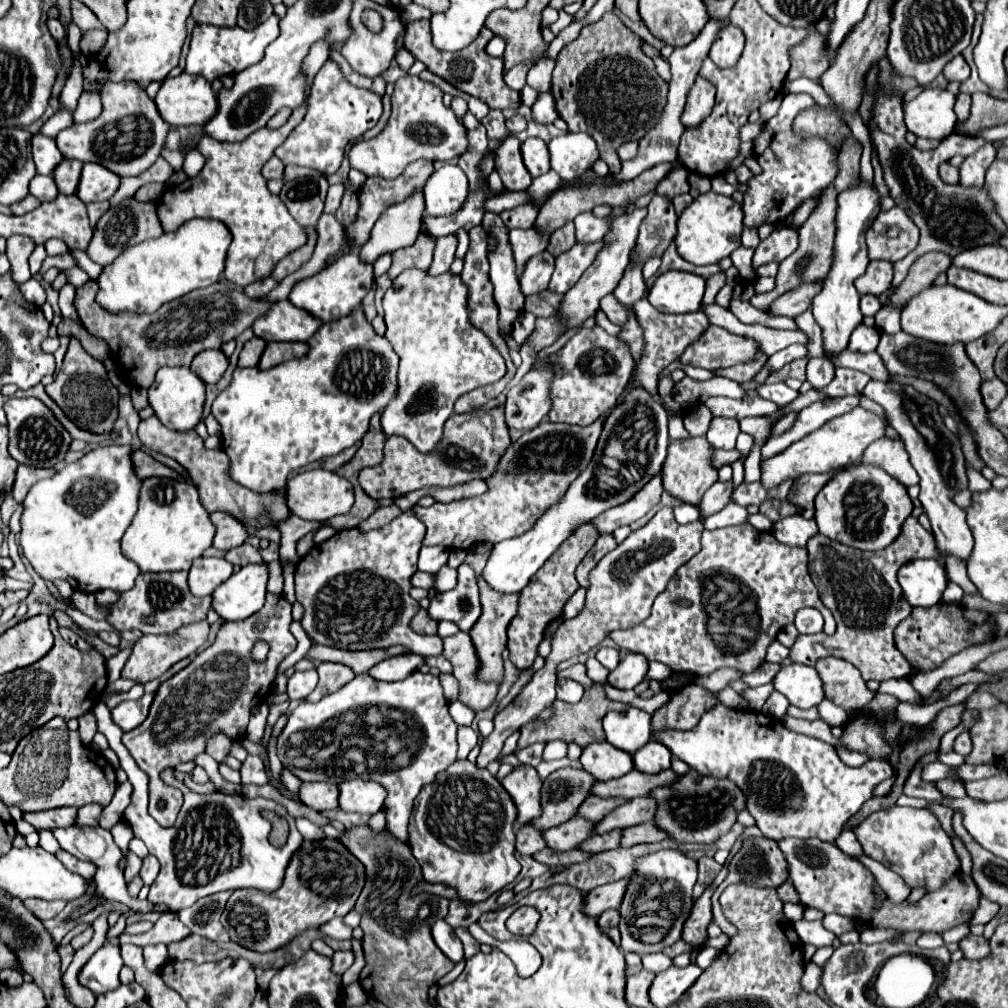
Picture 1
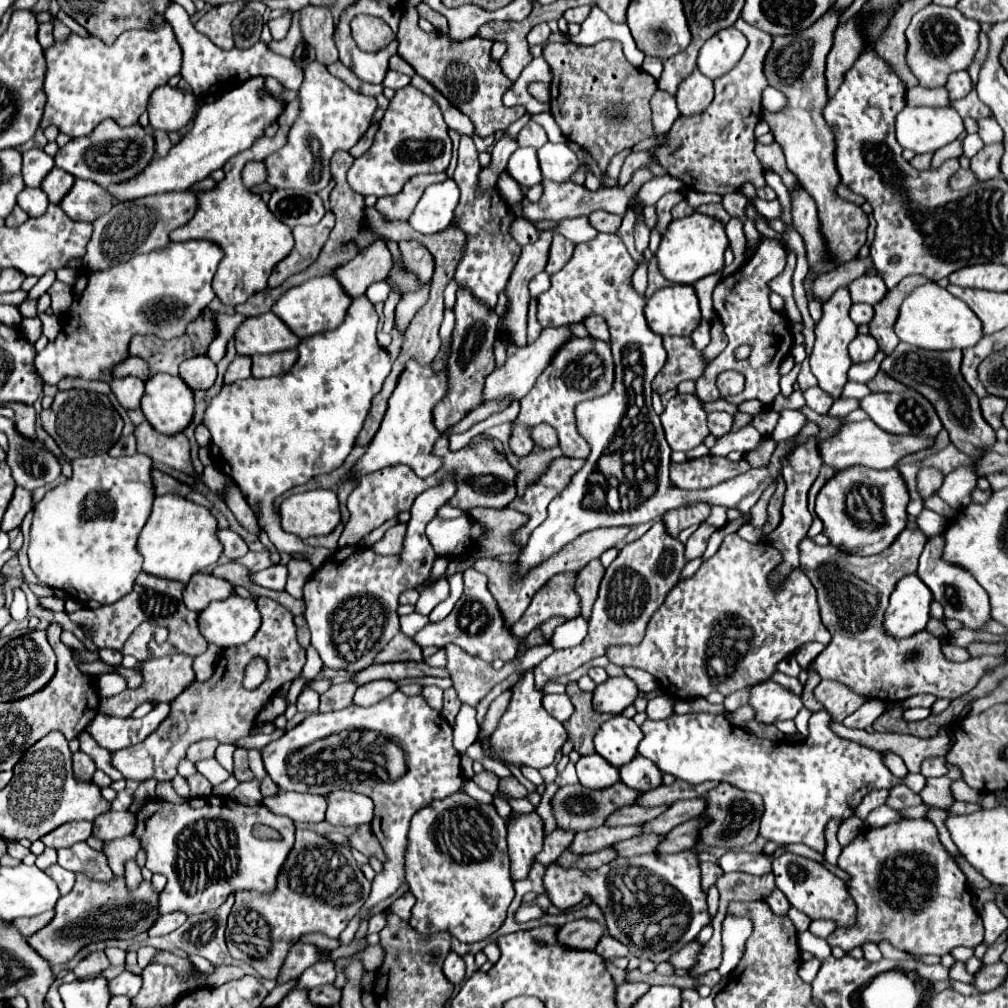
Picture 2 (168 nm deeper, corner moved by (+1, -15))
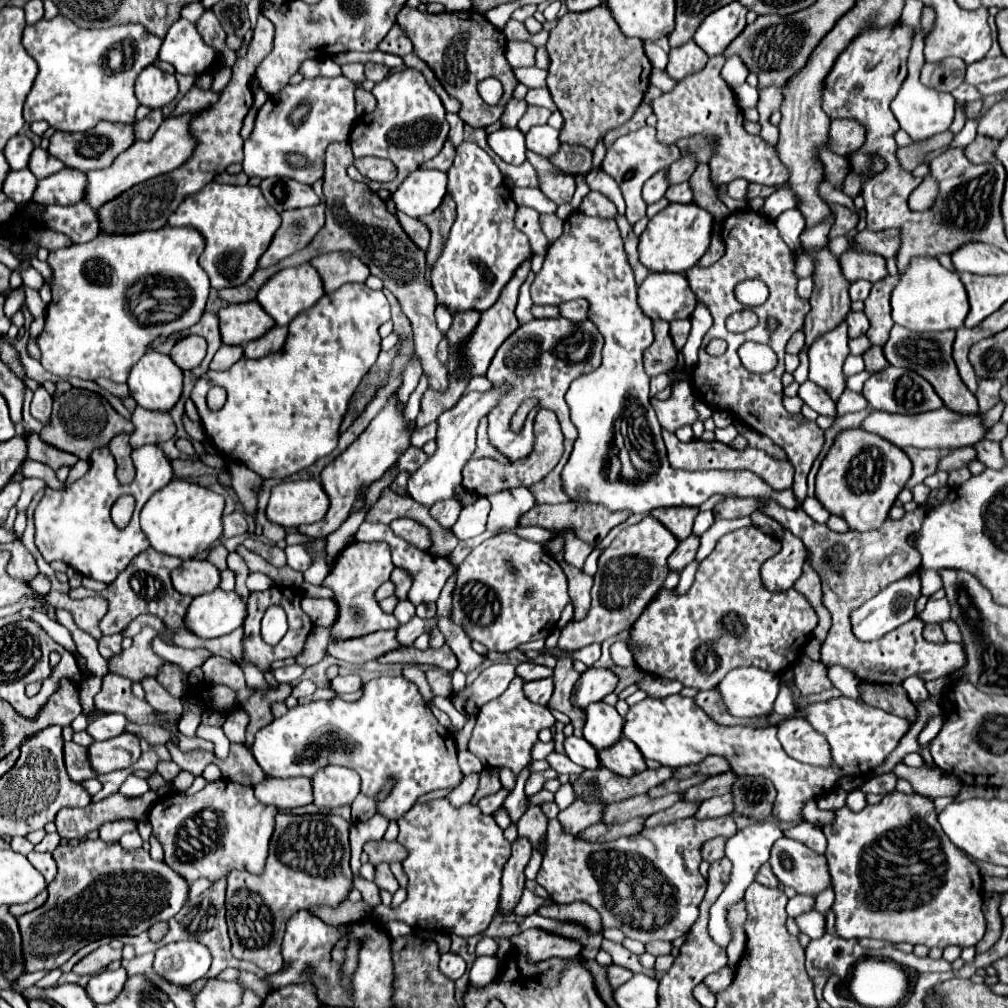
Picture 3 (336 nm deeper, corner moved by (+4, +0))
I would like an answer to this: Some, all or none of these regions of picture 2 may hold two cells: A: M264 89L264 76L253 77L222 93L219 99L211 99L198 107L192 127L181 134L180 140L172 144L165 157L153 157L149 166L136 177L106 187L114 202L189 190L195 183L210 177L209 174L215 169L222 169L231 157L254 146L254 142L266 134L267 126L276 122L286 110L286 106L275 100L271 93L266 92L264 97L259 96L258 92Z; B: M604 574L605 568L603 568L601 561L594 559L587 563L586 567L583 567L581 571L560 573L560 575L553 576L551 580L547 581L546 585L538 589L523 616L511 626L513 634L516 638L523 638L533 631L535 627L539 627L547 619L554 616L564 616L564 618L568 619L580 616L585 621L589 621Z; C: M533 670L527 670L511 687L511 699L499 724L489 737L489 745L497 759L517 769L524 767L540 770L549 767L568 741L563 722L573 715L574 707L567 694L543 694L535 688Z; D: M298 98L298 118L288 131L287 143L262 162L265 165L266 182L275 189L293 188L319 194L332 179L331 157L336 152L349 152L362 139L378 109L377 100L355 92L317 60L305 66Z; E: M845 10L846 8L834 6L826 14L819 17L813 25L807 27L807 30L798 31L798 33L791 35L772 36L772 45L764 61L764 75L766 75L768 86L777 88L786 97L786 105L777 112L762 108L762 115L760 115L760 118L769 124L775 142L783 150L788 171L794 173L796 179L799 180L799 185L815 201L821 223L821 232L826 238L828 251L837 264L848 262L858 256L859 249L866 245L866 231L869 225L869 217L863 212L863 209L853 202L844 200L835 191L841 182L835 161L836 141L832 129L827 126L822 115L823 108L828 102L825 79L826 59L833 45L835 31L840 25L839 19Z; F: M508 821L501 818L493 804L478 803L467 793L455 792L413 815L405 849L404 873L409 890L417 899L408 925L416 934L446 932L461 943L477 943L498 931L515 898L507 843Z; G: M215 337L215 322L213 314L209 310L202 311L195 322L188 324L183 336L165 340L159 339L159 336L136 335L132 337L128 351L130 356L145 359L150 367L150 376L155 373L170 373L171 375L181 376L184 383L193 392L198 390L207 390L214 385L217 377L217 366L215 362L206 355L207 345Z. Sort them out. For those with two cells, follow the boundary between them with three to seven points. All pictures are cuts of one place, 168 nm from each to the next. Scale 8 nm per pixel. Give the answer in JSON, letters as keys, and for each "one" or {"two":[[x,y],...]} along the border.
{"A":"one","B":{"two":[[576,572],[572,589],[579,599],[580,615]]},"C":{"two":[[544,694],[541,697],[542,706],[561,723]]},"D":"one","E":"one","F":"one","G":{"two":[[205,354],[197,354],[183,360],[179,364],[178,375]]}}

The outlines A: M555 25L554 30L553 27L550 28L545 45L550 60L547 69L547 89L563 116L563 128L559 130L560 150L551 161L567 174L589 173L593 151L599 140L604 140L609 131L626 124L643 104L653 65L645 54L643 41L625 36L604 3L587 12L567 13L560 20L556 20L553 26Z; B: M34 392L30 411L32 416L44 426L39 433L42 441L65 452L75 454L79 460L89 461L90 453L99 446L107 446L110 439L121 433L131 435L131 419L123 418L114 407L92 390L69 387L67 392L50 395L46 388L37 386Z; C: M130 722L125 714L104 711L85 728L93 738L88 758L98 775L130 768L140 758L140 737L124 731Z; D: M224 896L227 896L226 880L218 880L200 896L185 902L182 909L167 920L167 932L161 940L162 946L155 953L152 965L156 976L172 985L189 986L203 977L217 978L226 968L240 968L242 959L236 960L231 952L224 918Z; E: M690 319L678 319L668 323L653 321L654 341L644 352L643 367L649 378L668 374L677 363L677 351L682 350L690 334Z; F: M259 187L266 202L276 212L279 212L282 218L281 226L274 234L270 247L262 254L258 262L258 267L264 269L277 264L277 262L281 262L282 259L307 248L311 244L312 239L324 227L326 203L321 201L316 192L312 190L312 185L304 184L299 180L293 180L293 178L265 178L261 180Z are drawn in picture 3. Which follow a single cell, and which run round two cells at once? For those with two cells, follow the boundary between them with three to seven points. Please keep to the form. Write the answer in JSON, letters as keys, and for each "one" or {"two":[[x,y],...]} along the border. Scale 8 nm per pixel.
{"A":{"two":[[561,143],[580,144],[593,150]]},"B":{"two":[[53,396],[49,419],[44,425]]},"C":{"two":[[124,732],[122,731],[114,737],[93,741]]},"D":{"two":[[162,944],[183,939],[200,941],[210,953],[207,976]]},"E":{"two":[[669,323],[669,334],[677,350]]},"F":{"two":[[321,201],[316,205],[287,209],[280,213]]}}

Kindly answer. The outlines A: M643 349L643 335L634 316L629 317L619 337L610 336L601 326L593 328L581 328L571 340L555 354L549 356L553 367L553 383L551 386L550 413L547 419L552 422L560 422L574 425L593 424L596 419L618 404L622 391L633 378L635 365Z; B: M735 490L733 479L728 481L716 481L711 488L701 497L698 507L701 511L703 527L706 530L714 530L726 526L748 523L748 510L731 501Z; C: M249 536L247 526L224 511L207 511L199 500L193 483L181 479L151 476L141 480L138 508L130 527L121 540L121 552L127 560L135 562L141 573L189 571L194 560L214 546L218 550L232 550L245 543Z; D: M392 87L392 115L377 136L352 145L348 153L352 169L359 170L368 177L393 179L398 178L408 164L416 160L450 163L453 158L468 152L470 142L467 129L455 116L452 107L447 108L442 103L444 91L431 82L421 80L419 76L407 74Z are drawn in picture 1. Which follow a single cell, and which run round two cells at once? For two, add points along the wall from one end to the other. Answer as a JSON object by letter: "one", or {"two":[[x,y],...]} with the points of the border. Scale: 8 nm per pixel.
{"A":{"two":[[619,336],[631,351],[635,361]]},"B":{"two":[[731,501],[718,511],[703,518]]},"C":{"two":[[210,512],[208,514],[209,520],[215,528],[212,545]]},"D":"one"}

